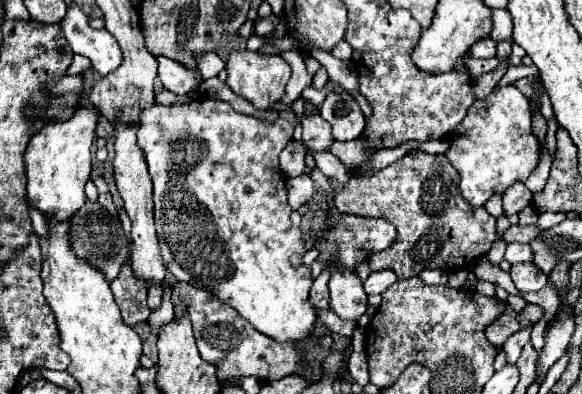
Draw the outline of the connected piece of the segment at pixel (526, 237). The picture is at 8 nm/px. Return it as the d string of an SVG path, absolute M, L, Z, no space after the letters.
M512 225L512 227L506 231L504 241L506 241L506 243L530 243L530 241L534 241L540 233L542 233L542 229L540 229L538 225L528 225L528 227Z

